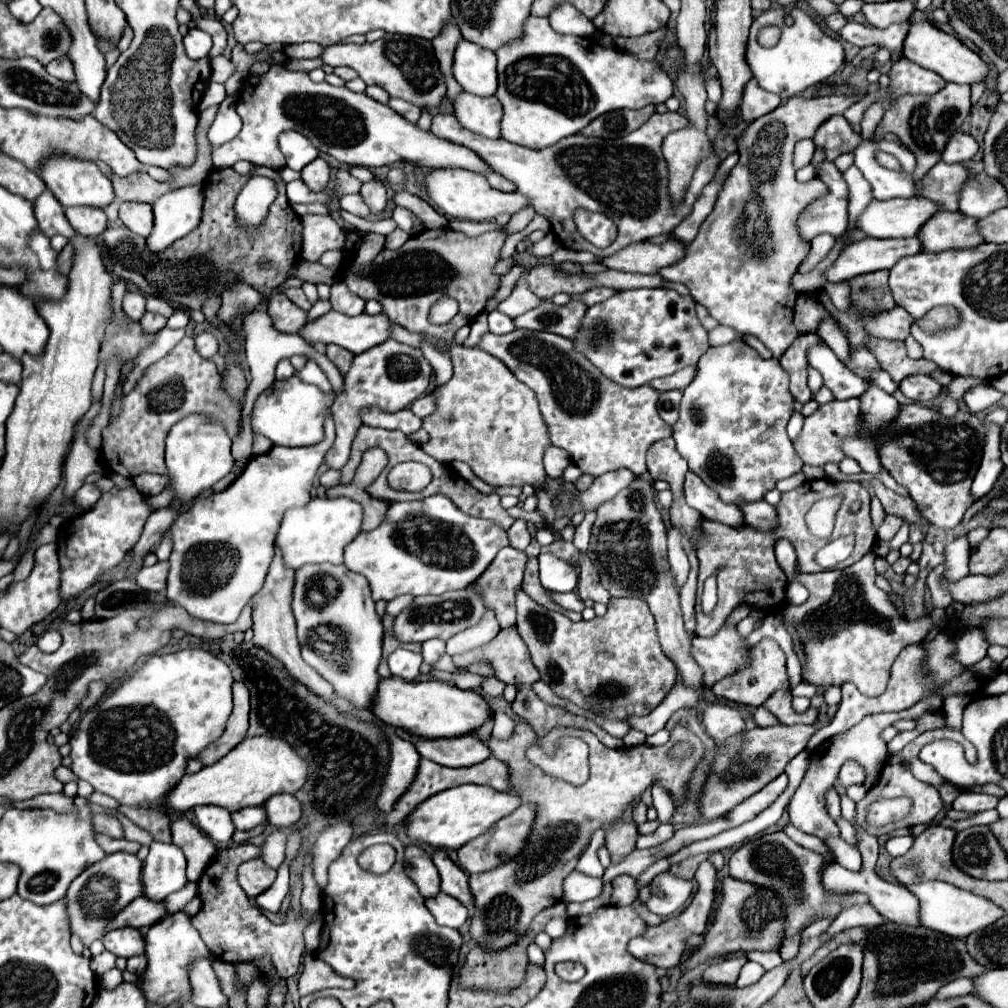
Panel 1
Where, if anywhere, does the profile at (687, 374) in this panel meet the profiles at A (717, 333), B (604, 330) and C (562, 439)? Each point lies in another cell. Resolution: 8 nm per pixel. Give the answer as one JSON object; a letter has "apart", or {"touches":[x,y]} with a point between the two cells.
{"A":"apart","B":{"touches":[672,373]},"C":{"touches":[654,388]}}

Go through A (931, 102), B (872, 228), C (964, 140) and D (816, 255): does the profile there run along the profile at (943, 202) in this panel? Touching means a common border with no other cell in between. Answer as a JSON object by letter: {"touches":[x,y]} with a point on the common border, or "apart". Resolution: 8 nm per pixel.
{"A":{"touches":[928,170]},"B":{"touches":[929,200]},"C":{"touches":[950,163]},"D":"apart"}

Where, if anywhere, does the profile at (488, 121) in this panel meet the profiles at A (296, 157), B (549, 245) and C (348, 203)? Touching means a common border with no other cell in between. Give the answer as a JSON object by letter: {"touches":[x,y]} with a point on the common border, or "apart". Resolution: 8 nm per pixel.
{"A":"apart","B":"apart","C":"apart"}

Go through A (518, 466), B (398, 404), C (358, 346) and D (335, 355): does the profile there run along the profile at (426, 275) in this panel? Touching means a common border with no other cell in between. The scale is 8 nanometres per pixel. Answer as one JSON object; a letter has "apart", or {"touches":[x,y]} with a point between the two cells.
{"A":{"touches":[452,366]},"B":{"touches":[426,359]},"C":{"touches":[387,317]},"D":"apart"}

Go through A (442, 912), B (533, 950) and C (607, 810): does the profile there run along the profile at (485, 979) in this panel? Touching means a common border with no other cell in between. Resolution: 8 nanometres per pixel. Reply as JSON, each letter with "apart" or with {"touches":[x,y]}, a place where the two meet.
{"A":"apart","B":{"touches":[526,950]},"C":{"touches":[521,935]}}

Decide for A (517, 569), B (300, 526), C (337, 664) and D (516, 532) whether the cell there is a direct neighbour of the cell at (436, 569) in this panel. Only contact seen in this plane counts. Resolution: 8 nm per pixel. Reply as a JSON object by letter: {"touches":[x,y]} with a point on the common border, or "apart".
{"A":{"touches":[488,565]},"B":{"touches":[348,544]},"C":{"touches":[363,578]},"D":{"touches":[507,538]}}

